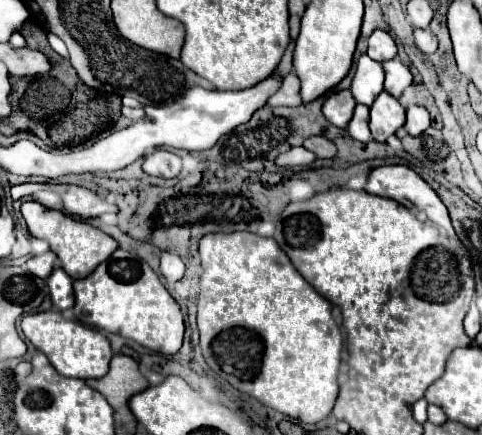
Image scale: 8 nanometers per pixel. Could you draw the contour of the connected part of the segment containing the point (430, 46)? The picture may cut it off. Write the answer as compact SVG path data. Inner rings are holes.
M417 29L417 31L415 31L415 45L417 45L419 51L423 51L425 55L431 55L431 53L437 51L437 39L435 39L435 35L431 35L429 31Z

